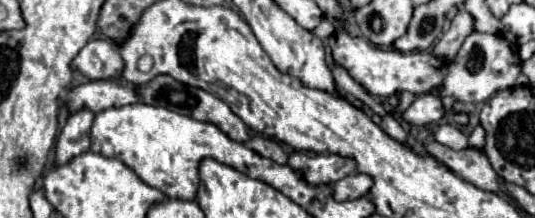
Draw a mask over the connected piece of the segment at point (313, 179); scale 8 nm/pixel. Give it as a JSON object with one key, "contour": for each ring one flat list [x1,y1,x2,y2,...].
{"contour":[[293,151,287,159,287,165,293,169,301,169,305,179,311,185,319,183,335,183,351,173,355,173,355,161,341,155,311,155]]}

